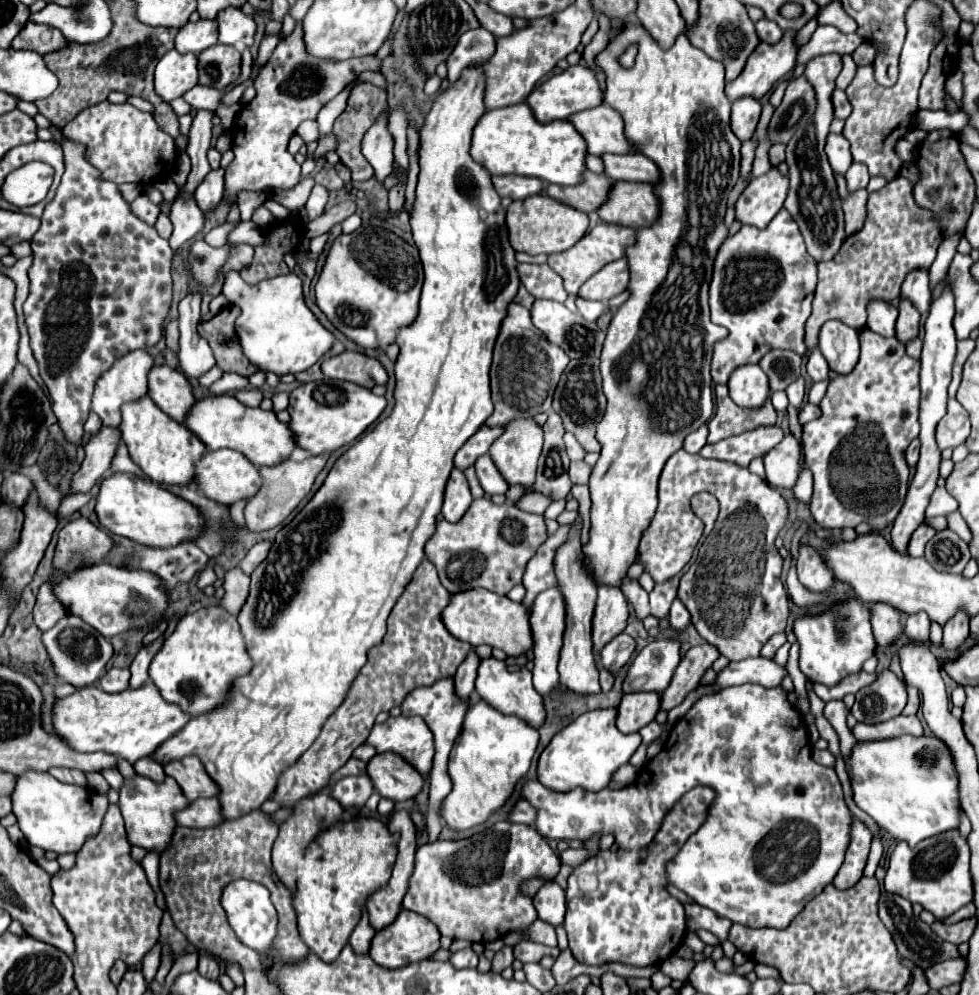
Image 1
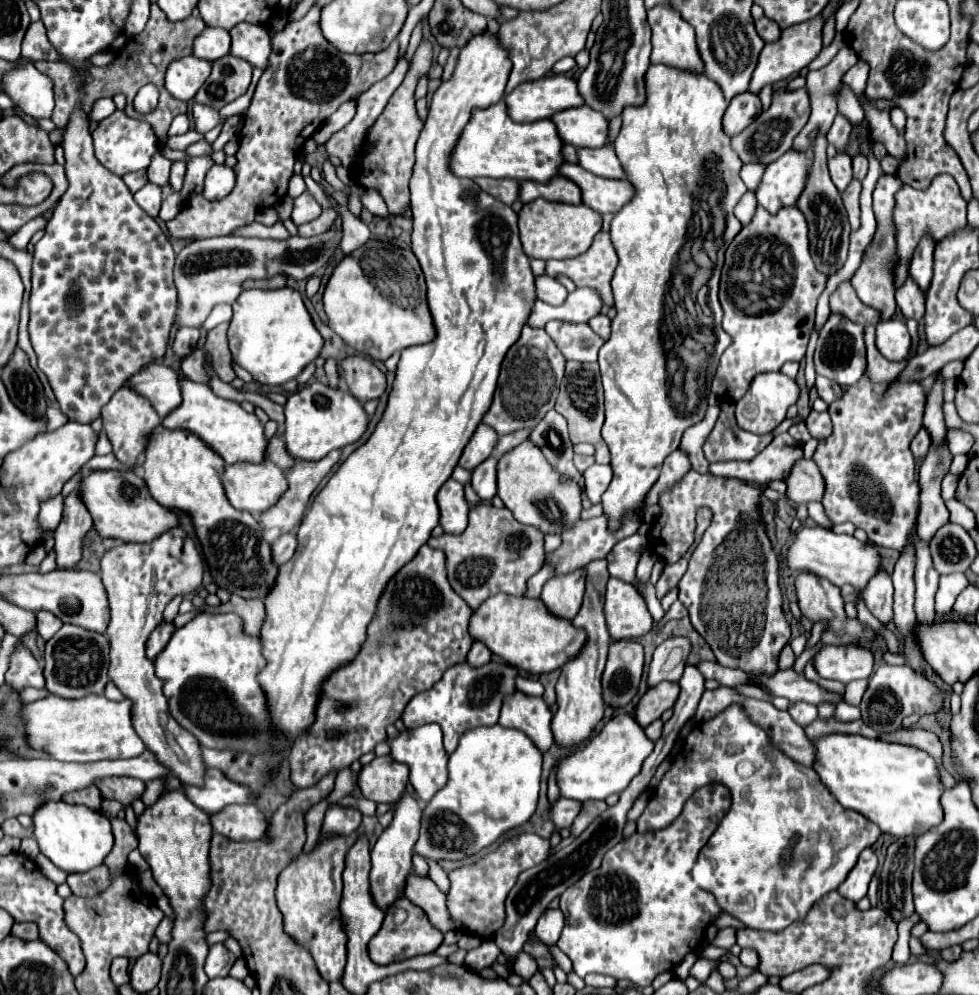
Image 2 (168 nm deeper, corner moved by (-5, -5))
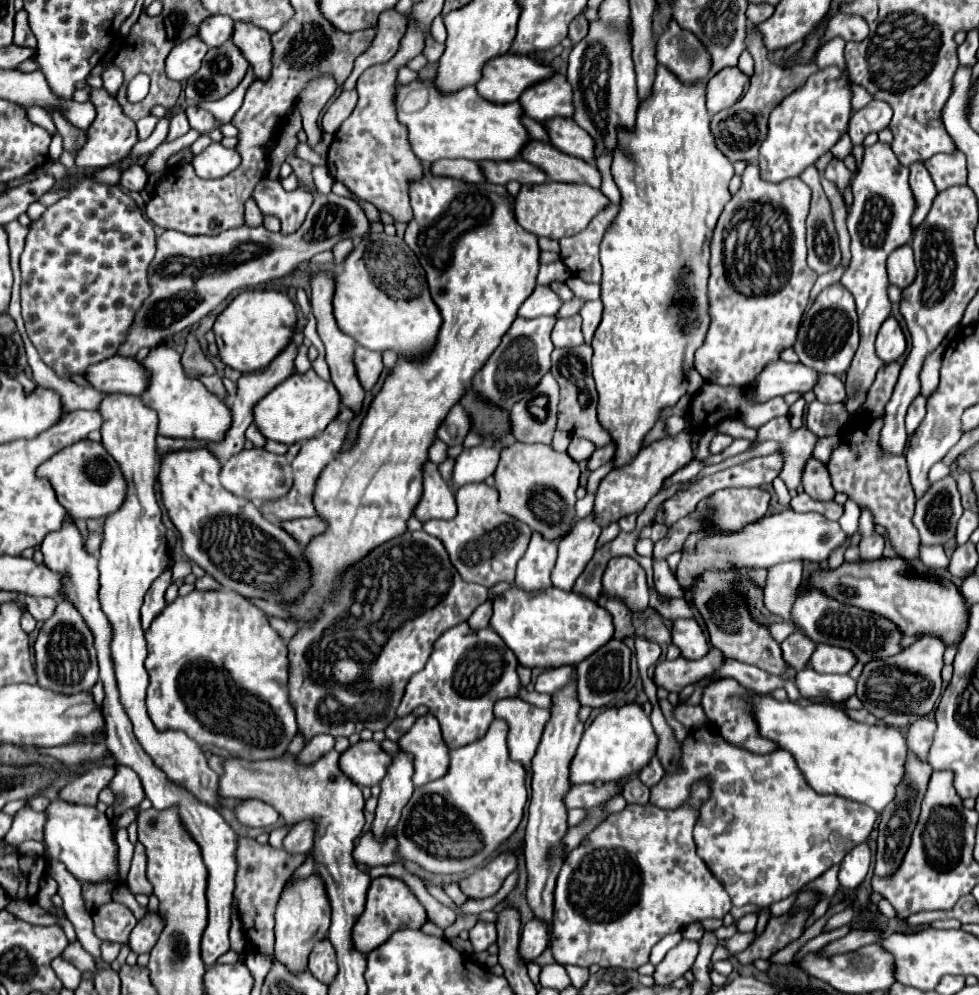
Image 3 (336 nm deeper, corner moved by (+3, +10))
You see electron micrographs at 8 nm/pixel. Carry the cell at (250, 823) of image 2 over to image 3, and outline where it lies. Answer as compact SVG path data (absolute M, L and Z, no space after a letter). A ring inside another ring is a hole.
M240 800L234 806L234 814L240 824L250 828L270 828L278 820L278 812L262 800Z

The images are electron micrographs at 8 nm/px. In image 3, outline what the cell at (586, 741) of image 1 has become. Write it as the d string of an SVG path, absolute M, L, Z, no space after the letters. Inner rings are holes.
M638 704L606 708L602 714L594 718L594 722L586 728L582 736L578 752L570 764L570 782L608 782L632 776L632 772L640 772L650 762L650 758L656 754L656 744L658 738L654 734L650 718Z

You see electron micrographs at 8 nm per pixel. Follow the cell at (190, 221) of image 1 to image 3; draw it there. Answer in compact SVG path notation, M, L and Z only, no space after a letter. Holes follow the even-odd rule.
M188 106L188 108L186 108L186 116L188 116L188 120L190 120L190 128L198 130L200 134L206 134L206 132L212 130L214 124L216 124L214 116L212 116L208 110L204 110L204 108Z

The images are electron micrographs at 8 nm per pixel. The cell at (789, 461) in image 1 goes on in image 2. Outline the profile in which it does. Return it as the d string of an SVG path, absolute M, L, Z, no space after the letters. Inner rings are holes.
M800 459L788 477L788 491L786 495L796 503L810 503L822 501L826 485L818 465L812 459Z

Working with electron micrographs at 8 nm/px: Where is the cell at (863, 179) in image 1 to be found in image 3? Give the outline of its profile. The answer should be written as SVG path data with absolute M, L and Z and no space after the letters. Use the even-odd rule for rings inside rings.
M872 100L868 106L854 112L848 126L852 146L862 146L866 134L882 130L884 126L890 124L890 118L892 118L892 108L880 100Z

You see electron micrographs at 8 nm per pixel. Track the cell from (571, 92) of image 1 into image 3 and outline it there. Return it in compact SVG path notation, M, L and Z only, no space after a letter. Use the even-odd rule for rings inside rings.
M504 54L492 58L484 66L484 74L476 88L482 98L498 104L508 104L516 102L528 86L538 84L552 74L556 74L552 66L540 64L530 56Z

